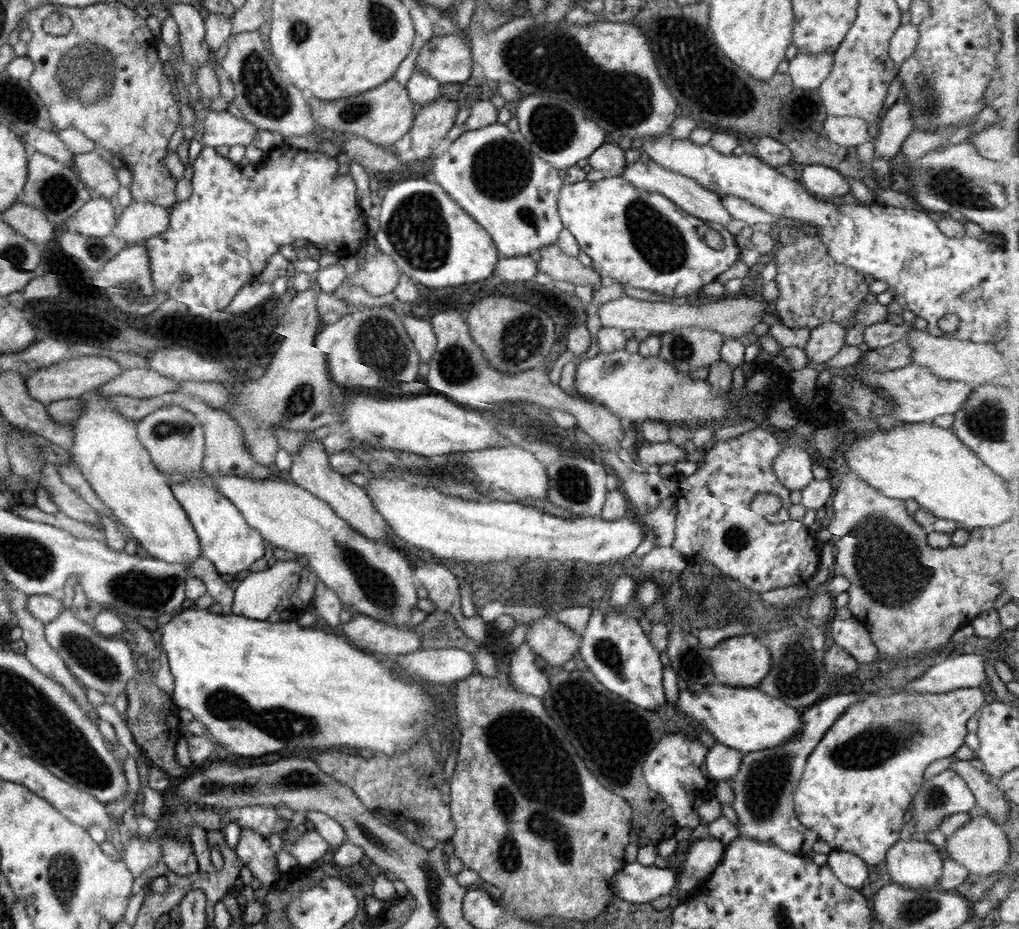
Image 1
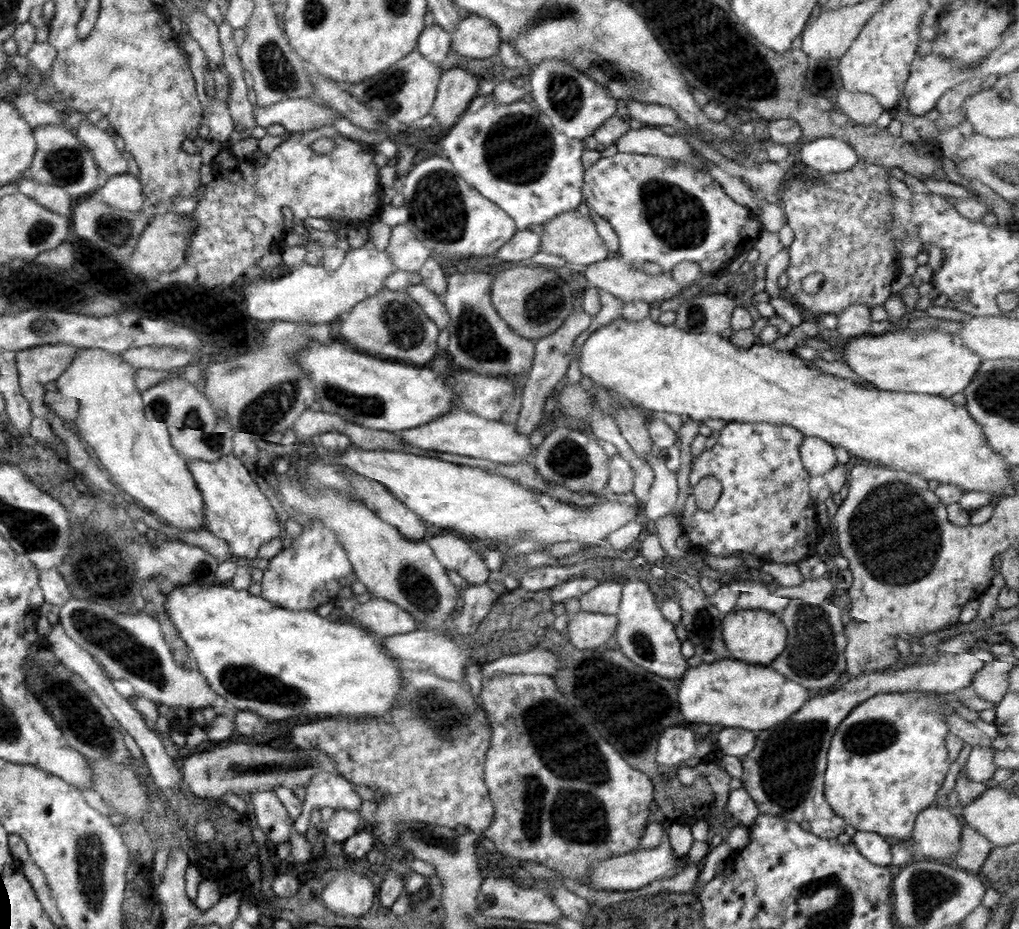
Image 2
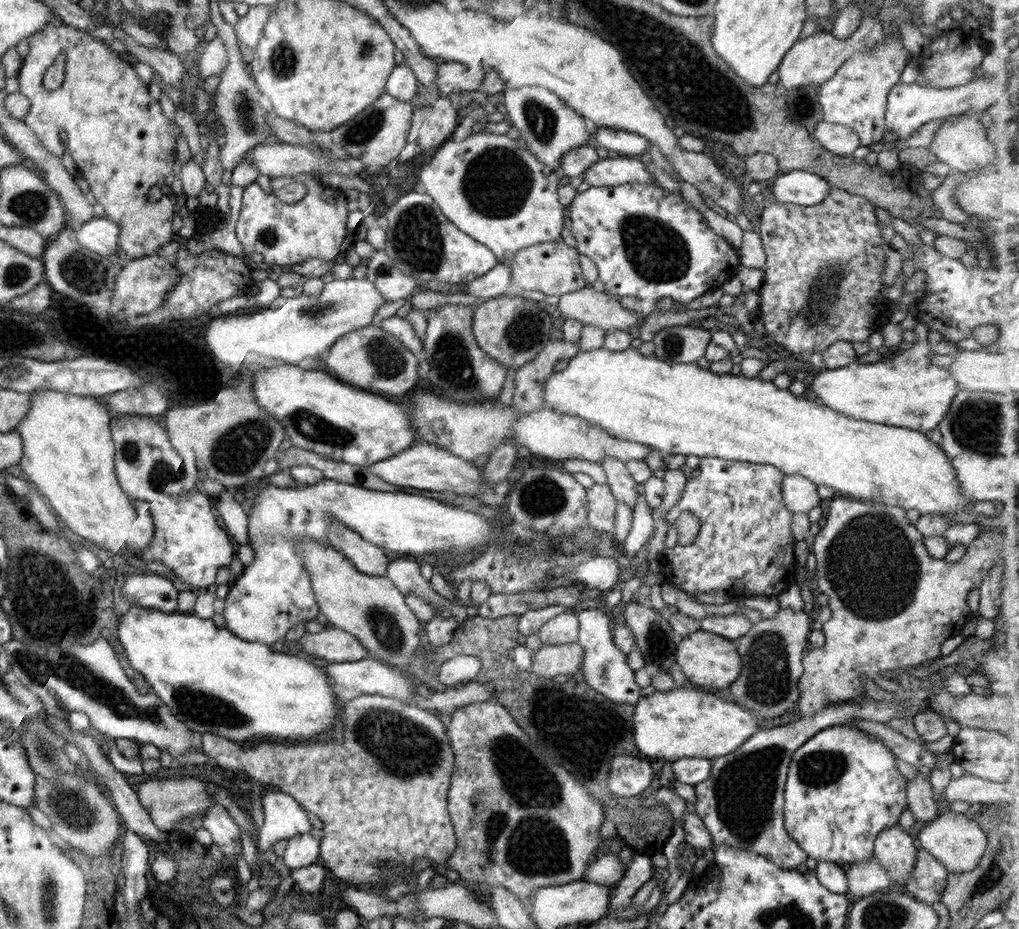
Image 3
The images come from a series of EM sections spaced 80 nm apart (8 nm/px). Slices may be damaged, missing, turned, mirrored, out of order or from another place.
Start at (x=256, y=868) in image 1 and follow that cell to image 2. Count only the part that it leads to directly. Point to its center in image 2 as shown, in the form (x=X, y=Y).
(x=269, y=814)

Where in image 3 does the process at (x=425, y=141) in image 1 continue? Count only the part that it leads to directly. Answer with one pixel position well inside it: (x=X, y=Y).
(x=438, y=120)

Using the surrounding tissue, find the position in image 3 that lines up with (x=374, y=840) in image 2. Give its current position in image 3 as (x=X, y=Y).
(x=332, y=867)

